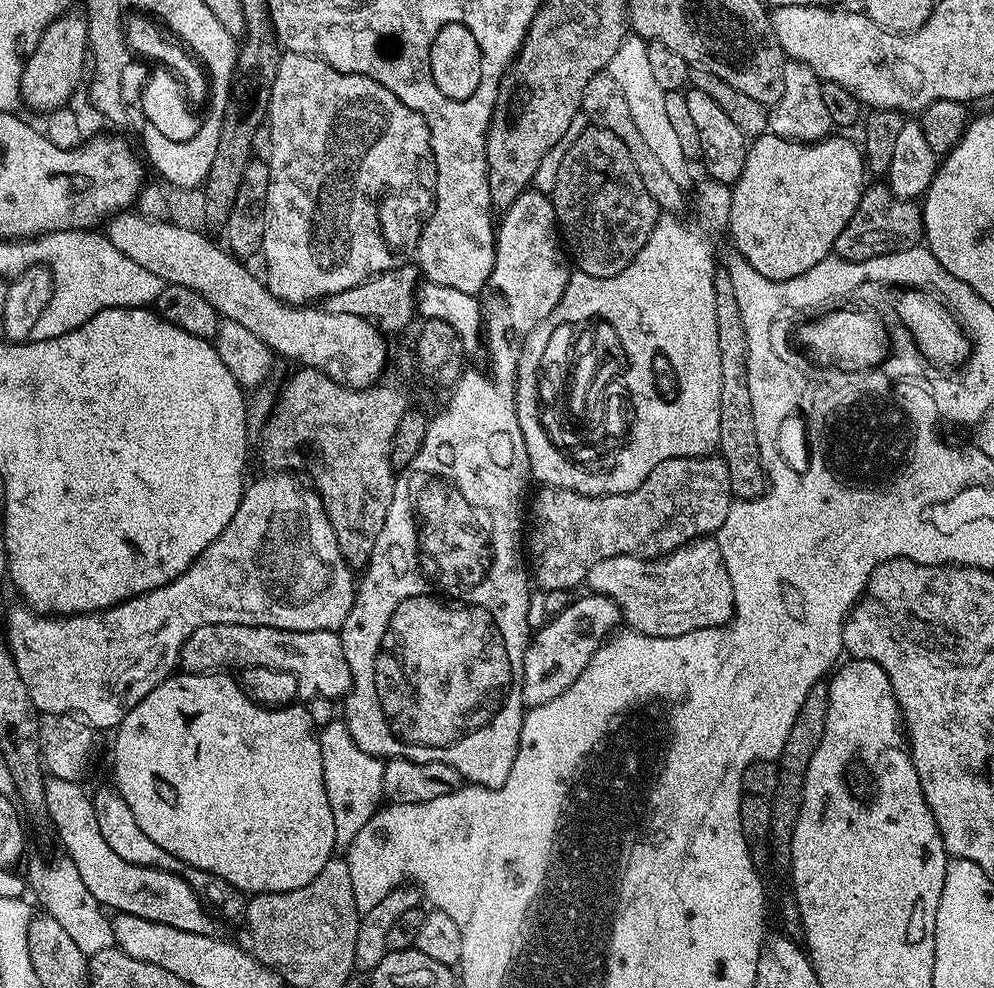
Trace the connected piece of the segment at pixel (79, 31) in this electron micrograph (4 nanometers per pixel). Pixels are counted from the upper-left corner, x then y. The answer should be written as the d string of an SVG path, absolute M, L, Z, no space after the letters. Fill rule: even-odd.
M69 10L62 13L40 36L38 46L28 55L22 70L20 99L23 107L49 114L56 108L65 107L68 99L80 88L84 80L84 63L90 60L88 42L88 18L83 11Z

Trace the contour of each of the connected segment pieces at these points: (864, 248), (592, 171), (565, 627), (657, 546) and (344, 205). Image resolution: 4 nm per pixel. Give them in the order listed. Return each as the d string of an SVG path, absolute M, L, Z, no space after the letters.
M871 183L865 187L858 208L847 223L846 229L835 239L833 253L848 263L856 263L884 256L891 251L892 245L899 248L919 247L923 239L924 221L921 205L913 200L895 199L887 183Z
M585 126L582 134L578 134L578 138L574 138L570 150L566 150L566 158L562 158L562 166L558 170L558 182L554 182L550 186L550 199L556 211L558 231L563 243L566 245L567 251L570 253L571 259L574 261L575 267L579 269L579 271L593 275L594 278L610 278L611 276L616 276L622 270L626 270L626 266L630 266L630 262L634 262L638 250L642 250L642 246L646 246L646 238L650 238L656 221L659 220L662 215L661 207L656 204L654 198L652 198L649 191L646 190L645 183L642 182L641 175L638 174L638 169L634 166L630 151L627 150L622 139L616 137L615 134L611 133L608 129L593 126Z
M587 595L581 600L573 599L566 610L551 617L543 628L535 629L529 639L522 662L522 698L528 708L542 706L574 686L590 658L617 631L616 623L619 625L622 620L617 604L605 596Z
M709 454L706 456L683 456L682 458L670 458L654 470L638 486L638 490L630 490L626 494L614 494L613 496L583 496L577 492L571 492L565 488L545 488L539 489L540 493L536 497L533 495L530 500L530 527L526 532L526 556L530 561L530 576L540 590L553 592L554 590L572 590L575 584L585 583L590 566L594 562L602 562L602 558L614 558L615 556L642 556L645 558L659 558L669 556L674 550L678 550L682 545L690 543L692 540L708 538L715 534L726 522L726 514L730 514L730 506L734 503L734 495L730 486L729 471L726 462L719 454Z
M285 51L278 62L278 74L274 74L274 86L268 103L266 132L268 128L268 156L266 163L270 170L270 182L266 190L266 234L262 249L264 260L263 279L268 285L270 294L293 306L308 306L313 302L323 301L342 290L350 290L350 286L358 286L371 276L380 272L390 272L409 263L415 253L420 231L424 229L424 221L432 215L434 207L434 189L436 186L436 163L430 146L432 132L428 129L428 121L421 112L410 110L406 102L402 102L386 86L374 82L374 78L366 78L364 74L339 72L326 61L317 56L307 56L297 52Z

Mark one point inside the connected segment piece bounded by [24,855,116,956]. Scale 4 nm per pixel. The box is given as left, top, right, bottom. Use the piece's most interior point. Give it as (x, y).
(58, 888)

